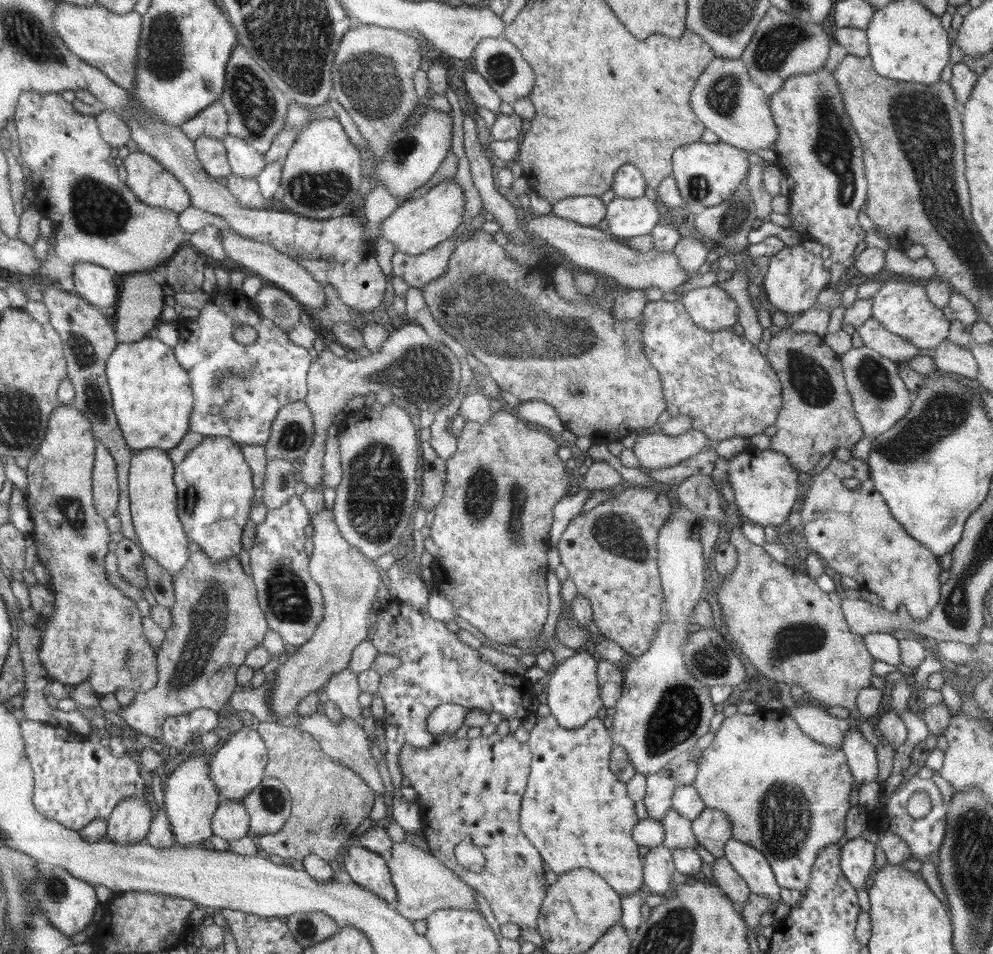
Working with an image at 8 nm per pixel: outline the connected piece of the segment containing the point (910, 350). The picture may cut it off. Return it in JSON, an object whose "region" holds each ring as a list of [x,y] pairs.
{"region":[[[870,317],[857,328],[864,346],[879,352],[895,363],[906,361],[918,355],[919,348],[901,336],[884,328],[878,320]]]}

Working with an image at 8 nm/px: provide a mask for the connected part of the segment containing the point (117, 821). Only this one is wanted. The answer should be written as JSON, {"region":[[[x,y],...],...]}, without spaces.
{"region":[[[143,796],[125,798],[106,819],[105,837],[118,844],[136,844],[145,840],[152,819],[152,810]]]}

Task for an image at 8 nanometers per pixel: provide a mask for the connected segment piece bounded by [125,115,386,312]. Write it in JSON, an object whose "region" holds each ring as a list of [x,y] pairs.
{"region":[[[140,115],[133,121],[126,121],[130,131],[130,138],[136,142],[139,151],[152,156],[163,168],[172,173],[184,186],[190,197],[190,204],[194,208],[204,212],[220,216],[229,224],[229,228],[243,237],[255,240],[256,242],[269,244],[278,252],[289,256],[300,266],[303,266],[314,280],[323,286],[331,284],[338,292],[342,302],[356,311],[373,311],[374,308],[383,303],[384,292],[386,292],[386,276],[382,272],[374,251],[374,241],[366,240],[364,227],[360,220],[352,214],[340,216],[340,218],[328,218],[328,220],[316,220],[302,215],[290,213],[287,210],[280,210],[279,207],[268,209],[252,209],[244,207],[238,199],[228,190],[224,184],[204,171],[196,157],[195,144],[186,133],[179,127],[166,124],[152,117]]]}

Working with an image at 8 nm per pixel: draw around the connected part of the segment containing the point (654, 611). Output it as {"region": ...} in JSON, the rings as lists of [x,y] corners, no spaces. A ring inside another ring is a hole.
{"region":[[[629,485],[628,489],[614,497],[610,496],[596,508],[582,511],[570,521],[558,542],[561,564],[568,570],[568,577],[577,592],[591,602],[593,623],[601,636],[616,642],[631,657],[648,651],[661,623],[663,588],[657,568],[657,540],[660,528],[672,512],[670,500],[664,487]]]}

